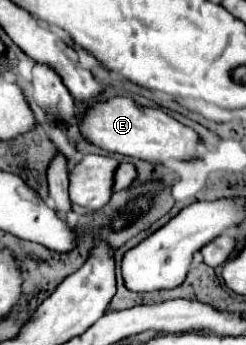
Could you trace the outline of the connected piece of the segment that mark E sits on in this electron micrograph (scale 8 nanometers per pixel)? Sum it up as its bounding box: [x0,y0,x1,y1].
[74,97,202,163]

